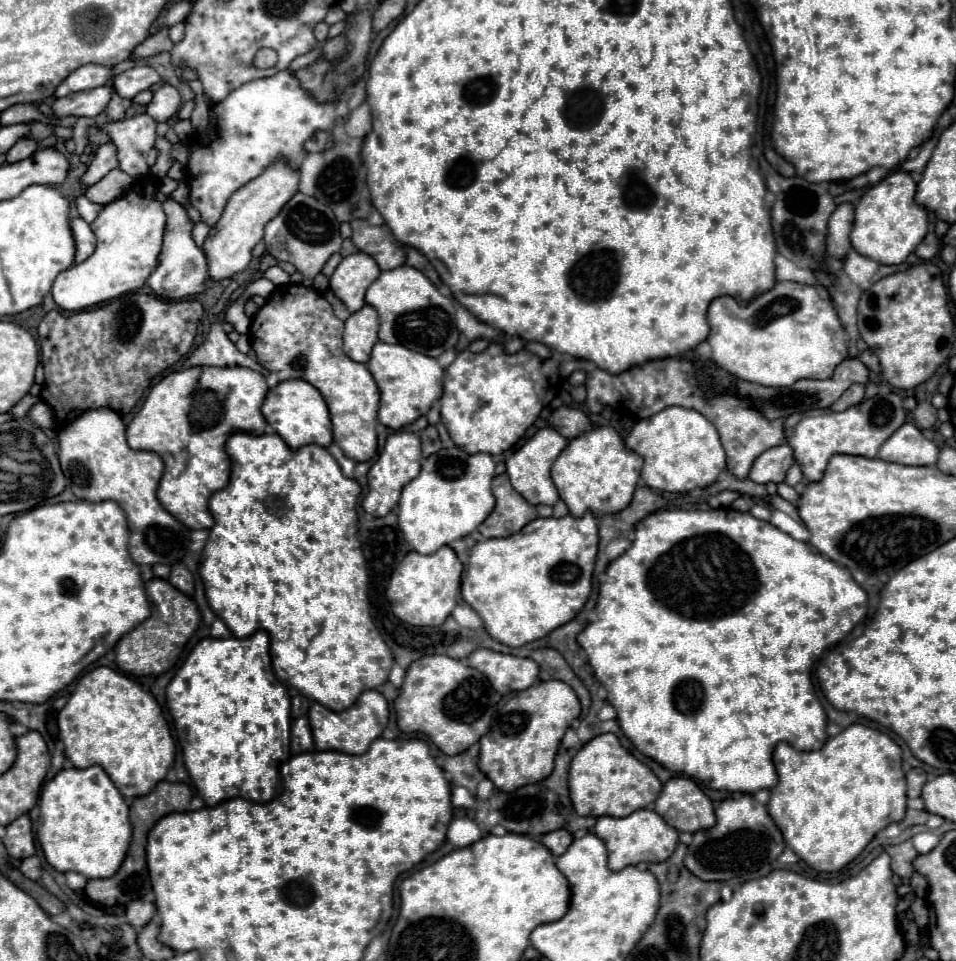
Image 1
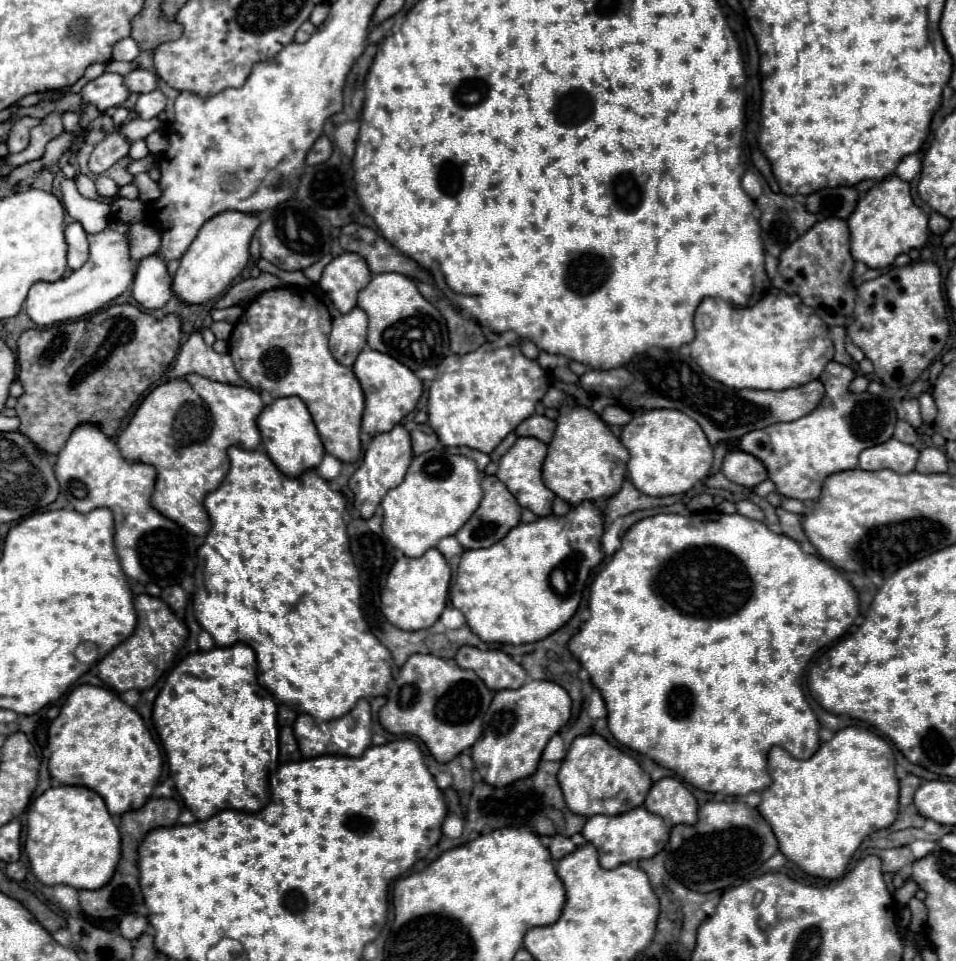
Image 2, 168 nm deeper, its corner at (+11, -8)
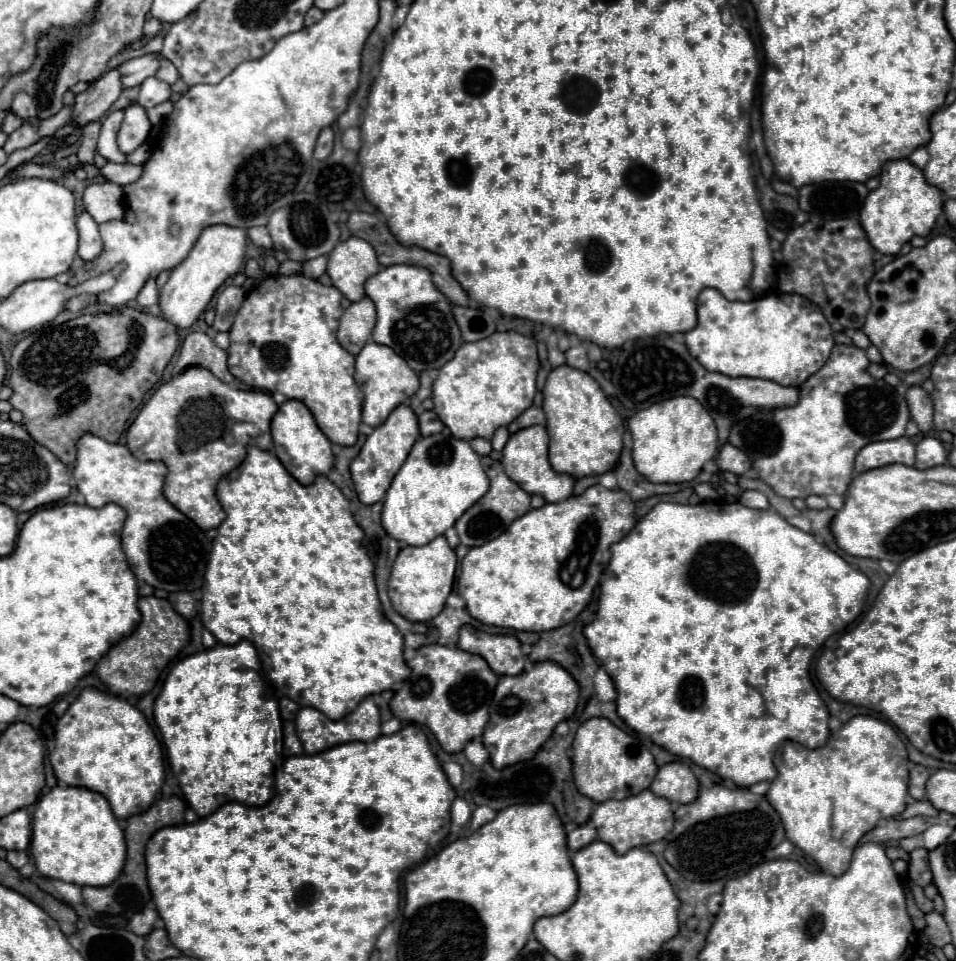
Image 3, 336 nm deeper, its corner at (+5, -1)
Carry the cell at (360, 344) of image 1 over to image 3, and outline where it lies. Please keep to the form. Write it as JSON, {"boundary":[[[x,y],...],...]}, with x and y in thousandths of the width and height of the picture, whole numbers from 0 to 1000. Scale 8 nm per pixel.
{"boundary":[[[379,310],[377,314],[366,316],[358,331],[354,341],[354,356],[360,364],[364,364],[368,370],[372,370],[383,354],[389,350],[393,337],[393,320],[387,310]]]}

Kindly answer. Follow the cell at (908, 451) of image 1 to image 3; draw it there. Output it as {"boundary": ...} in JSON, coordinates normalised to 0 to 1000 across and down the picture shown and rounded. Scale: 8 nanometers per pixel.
{"boundary":[[[948,454],[935,456],[935,458],[910,460],[897,470],[893,491],[900,493],[904,489],[912,489],[918,485],[935,483],[935,481],[946,485],[956,485],[956,479],[958,479],[958,464]]]}

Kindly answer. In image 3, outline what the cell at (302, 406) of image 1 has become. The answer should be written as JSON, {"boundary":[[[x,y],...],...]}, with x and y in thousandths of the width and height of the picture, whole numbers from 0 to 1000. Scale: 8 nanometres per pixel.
{"boundary":[[[299,416],[291,422],[291,429],[285,435],[285,458],[287,458],[287,470],[293,477],[293,481],[312,497],[316,504],[324,504],[333,493],[343,493],[349,481],[347,475],[347,462],[337,452],[333,441],[328,439],[326,429],[322,422],[314,416]]]}

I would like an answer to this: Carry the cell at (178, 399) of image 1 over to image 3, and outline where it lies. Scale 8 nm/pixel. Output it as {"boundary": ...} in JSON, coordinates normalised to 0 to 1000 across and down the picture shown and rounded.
{"boundary":[[[201,381],[178,398],[169,400],[159,414],[151,420],[142,437],[132,450],[132,462],[144,479],[167,479],[176,485],[176,495],[172,502],[174,520],[195,535],[211,552],[228,549],[236,539],[232,527],[226,520],[226,504],[232,495],[245,489],[257,477],[257,464],[270,464],[274,468],[285,466],[282,437],[289,431],[291,422],[280,408],[274,406],[251,406],[228,395],[220,385]]]}

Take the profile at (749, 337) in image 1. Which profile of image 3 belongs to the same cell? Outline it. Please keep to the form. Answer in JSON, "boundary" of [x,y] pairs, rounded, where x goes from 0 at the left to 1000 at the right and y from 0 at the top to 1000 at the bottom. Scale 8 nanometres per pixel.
{"boundary":[[[738,300],[730,308],[730,339],[718,350],[718,360],[743,387],[785,391],[839,402],[856,387],[870,362],[870,341],[858,320],[837,306],[803,306],[785,314],[764,314],[751,302]]]}

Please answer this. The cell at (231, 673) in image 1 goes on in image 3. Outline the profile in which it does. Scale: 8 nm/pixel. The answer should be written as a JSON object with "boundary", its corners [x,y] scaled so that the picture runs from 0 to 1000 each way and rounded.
{"boundary":[[[262,666],[245,672],[226,670],[182,691],[174,703],[172,722],[167,720],[161,730],[161,749],[169,764],[178,799],[188,814],[195,835],[209,851],[220,849],[236,835],[276,839],[287,828],[287,796],[295,793],[297,763],[291,728],[276,706],[271,681]]]}

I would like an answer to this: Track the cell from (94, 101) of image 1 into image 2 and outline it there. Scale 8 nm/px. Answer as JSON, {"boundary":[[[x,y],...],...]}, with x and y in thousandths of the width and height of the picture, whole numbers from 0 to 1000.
{"boundary":[[[109,76],[103,82],[94,84],[86,95],[86,111],[100,109],[105,116],[115,111],[126,111],[134,103],[134,93],[130,88],[130,80],[123,76]]]}

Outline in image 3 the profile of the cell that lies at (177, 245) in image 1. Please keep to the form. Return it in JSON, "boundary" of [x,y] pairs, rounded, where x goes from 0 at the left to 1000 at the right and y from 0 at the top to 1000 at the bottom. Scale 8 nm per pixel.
{"boundary":[[[157,289],[157,291],[151,296],[151,300],[146,302],[146,306],[144,306],[142,312],[144,312],[144,316],[146,316],[149,320],[155,320],[155,318],[163,316],[165,310],[167,310],[167,302],[165,302],[165,298],[163,298],[163,289]]]}

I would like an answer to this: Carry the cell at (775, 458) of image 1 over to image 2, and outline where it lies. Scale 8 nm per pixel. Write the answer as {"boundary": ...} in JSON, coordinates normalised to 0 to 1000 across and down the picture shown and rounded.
{"boundary":[[[762,469],[755,480],[755,492],[764,501],[785,509],[803,496],[801,486],[789,473],[782,473],[778,469]]]}

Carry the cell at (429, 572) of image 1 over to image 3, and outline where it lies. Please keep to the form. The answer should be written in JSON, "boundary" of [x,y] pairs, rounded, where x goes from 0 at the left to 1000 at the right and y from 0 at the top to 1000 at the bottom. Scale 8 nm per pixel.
{"boundary":[[[464,558],[454,560],[446,568],[425,568],[418,572],[406,604],[406,620],[412,635],[429,647],[446,647],[456,643],[467,631],[477,597],[477,575]]]}

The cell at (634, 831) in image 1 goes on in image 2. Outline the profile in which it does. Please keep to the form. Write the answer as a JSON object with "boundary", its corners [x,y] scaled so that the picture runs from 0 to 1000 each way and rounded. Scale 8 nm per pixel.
{"boundary":[[[665,840],[665,842],[659,842],[657,846],[642,848],[642,850],[636,850],[636,848],[617,850],[609,863],[609,869],[613,875],[623,879],[628,888],[628,900],[632,904],[642,904],[651,898],[680,894],[686,888],[690,888],[697,879],[697,873],[701,871],[701,865],[692,850],[678,846],[678,842],[674,840]]]}

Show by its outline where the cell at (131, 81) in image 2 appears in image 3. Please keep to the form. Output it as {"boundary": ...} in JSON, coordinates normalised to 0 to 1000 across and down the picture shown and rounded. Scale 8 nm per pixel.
{"boundary":[[[167,62],[167,69],[165,69],[165,75],[163,75],[163,81],[165,83],[169,83],[169,85],[174,85],[174,87],[182,87],[186,81],[188,81],[188,77],[186,77],[186,73],[182,71],[182,67],[180,65],[176,65],[176,62]]]}

